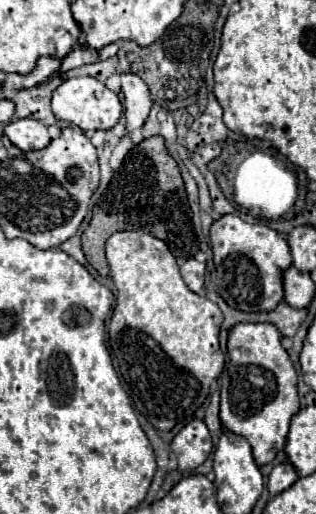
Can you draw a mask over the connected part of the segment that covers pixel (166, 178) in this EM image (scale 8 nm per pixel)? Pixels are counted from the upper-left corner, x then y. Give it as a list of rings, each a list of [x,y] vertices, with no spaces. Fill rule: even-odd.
[[[163,137],[145,139],[127,153],[123,165],[113,175],[107,191],[95,203],[93,219],[81,235],[85,257],[99,275],[109,275],[109,263],[105,259],[105,241],[117,231],[147,231],[149,235],[165,241],[169,251],[177,259],[189,259],[199,251],[197,237],[191,225],[191,211],[187,207],[185,191],[181,191],[181,187],[183,181],[179,175],[179,167],[175,159],[167,153]]]

